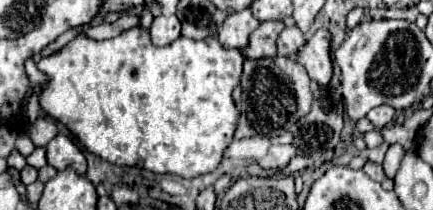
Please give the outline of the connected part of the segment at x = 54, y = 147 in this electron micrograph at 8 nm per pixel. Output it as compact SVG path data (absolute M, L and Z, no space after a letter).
M57 135L55 139L49 141L45 149L47 149L47 163L57 171L63 171L65 167L73 167L79 175L85 175L87 171L85 157L69 137Z

